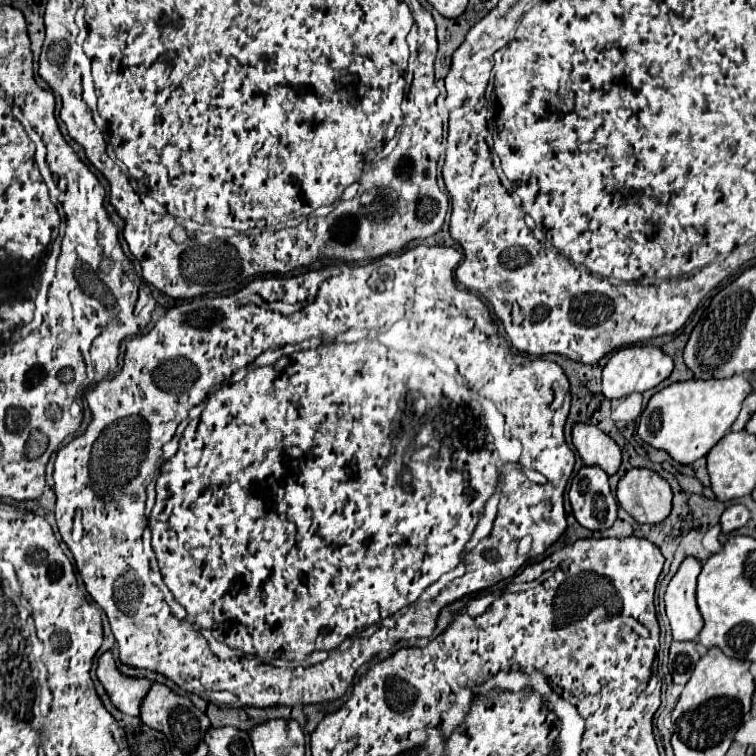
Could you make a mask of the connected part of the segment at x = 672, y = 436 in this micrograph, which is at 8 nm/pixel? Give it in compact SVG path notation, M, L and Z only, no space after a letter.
M743 374L713 380L691 378L673 382L651 396L639 418L637 434L653 448L669 452L677 462L691 464L697 458L707 456L707 452L725 436L741 410L741 402L749 394L751 384Z

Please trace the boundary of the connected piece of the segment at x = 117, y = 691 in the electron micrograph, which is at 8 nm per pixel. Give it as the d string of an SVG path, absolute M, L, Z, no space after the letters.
M103 652L97 662L97 678L117 710L129 716L139 716L139 704L151 686L145 676L125 676L119 672L111 652Z

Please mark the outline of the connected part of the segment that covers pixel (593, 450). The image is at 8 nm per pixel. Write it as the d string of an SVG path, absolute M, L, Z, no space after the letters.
M587 422L573 424L573 446L583 464L599 464L607 474L615 474L621 464L621 448L597 426Z

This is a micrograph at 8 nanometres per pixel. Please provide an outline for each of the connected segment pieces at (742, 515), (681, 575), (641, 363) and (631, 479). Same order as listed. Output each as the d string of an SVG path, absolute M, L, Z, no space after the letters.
M733 504L723 512L721 528L723 528L725 534L731 534L733 530L745 526L747 520L749 520L749 510L743 504Z
M687 556L665 592L665 610L671 622L673 640L695 640L703 628L703 618L695 602L695 580L701 572L701 562Z
M627 346L619 348L603 368L603 394L609 400L623 398L631 392L645 392L663 382L673 370L673 360L657 346Z
M631 468L617 484L617 500L623 510L641 524L659 524L671 512L671 486L657 472Z

